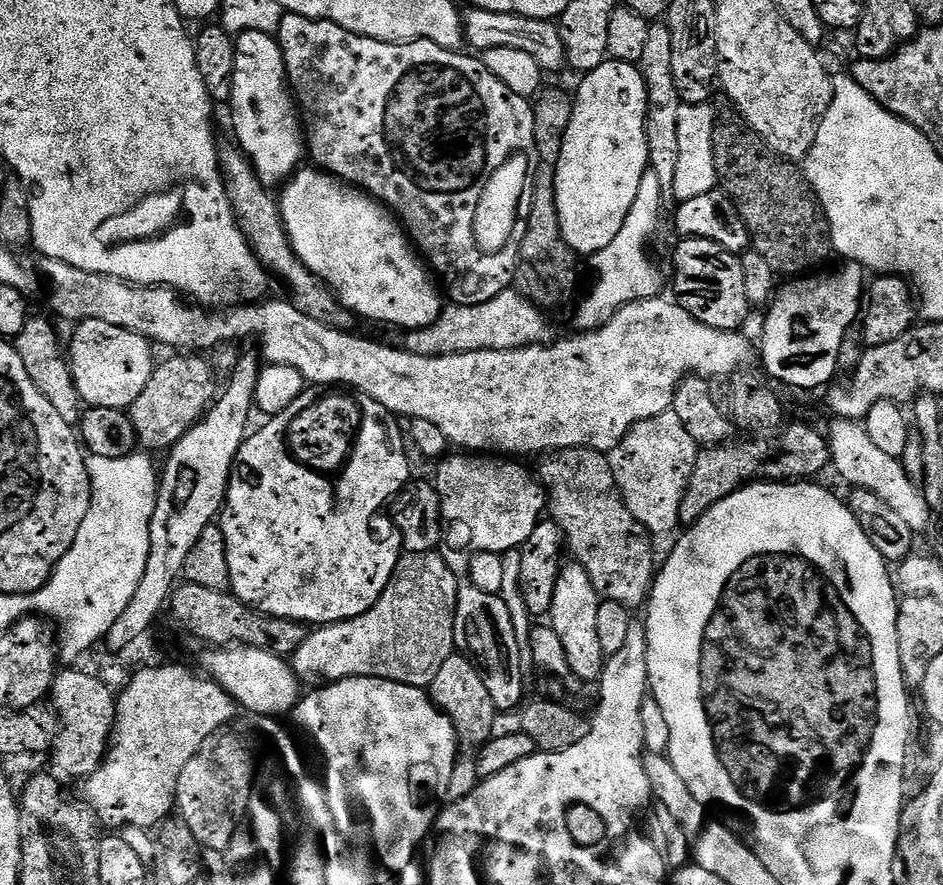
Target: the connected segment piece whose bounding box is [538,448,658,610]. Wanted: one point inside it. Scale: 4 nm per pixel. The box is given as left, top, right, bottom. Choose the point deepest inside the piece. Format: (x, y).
(583, 499)

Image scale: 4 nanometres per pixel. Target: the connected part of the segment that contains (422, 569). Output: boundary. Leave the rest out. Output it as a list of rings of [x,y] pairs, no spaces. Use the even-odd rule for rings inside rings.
[[[439,551],[410,552],[401,555],[396,573],[390,578],[382,598],[358,618],[325,624],[309,631],[306,642],[290,657],[296,676],[308,686],[333,684],[346,678],[382,678],[406,686],[427,689],[438,678],[438,670],[457,651],[454,618],[458,606],[459,582],[446,566]]]

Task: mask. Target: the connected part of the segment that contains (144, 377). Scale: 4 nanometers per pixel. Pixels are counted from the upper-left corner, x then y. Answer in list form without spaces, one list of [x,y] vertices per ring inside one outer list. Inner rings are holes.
[[[81,320],[75,328],[76,333],[72,336],[72,345],[67,345],[66,355],[72,365],[72,377],[81,401],[93,408],[131,408],[134,398],[146,390],[146,382],[150,382],[150,374],[156,369],[157,361],[152,360],[153,345],[130,330],[122,330],[122,326],[110,326],[110,322]]]

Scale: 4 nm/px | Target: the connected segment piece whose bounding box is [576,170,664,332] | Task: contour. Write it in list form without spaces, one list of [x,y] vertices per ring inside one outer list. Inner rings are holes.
[[[651,170],[644,172],[642,183],[638,186],[638,195],[634,198],[634,206],[627,214],[622,230],[614,242],[610,242],[602,251],[593,253],[590,258],[598,278],[594,290],[578,310],[576,322],[579,331],[600,328],[622,306],[634,301],[657,299],[663,293],[662,274],[655,268],[648,252],[648,242],[656,230],[662,210],[662,195],[664,189],[656,173]]]

